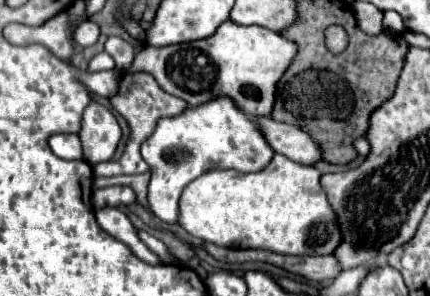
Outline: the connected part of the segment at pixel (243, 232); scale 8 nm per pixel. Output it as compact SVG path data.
M276 154L264 170L254 174L242 174L234 170L212 170L192 180L180 198L178 224L190 236L224 248L262 248L276 254L320 256L332 254L334 248L340 244L338 220L330 204L326 202L326 194L320 190L320 172L312 166L296 164L294 160L282 154Z

